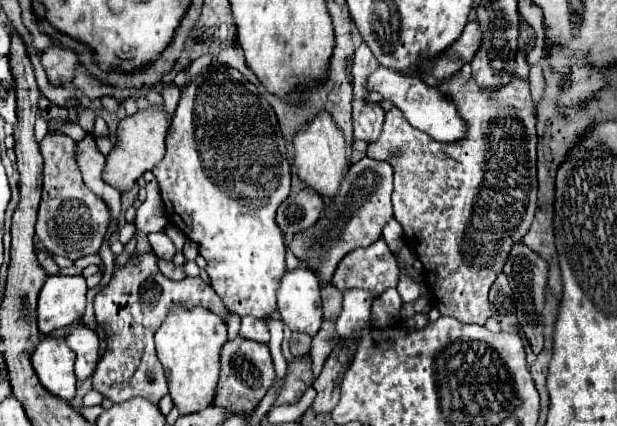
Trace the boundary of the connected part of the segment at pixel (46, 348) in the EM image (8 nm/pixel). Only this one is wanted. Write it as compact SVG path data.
M44 337L32 353L32 365L40 383L64 401L72 401L76 395L74 357L64 339L56 337Z

